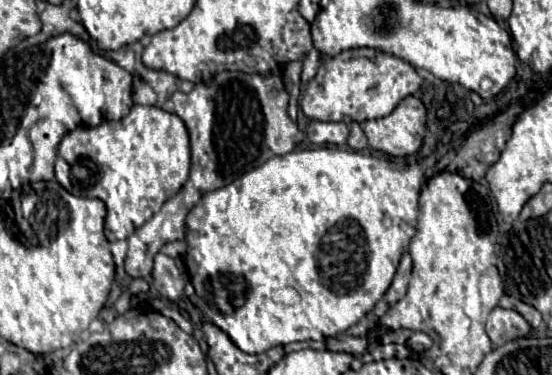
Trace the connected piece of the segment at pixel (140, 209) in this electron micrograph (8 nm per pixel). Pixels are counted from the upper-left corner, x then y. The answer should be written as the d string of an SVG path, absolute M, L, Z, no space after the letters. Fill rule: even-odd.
M134 105L120 121L106 121L98 127L78 127L68 133L56 159L56 181L78 197L96 197L106 203L108 214L105 218L104 234L109 241L124 240L138 227L142 227L166 199L176 195L190 171L190 145L184 121L154 105Z

